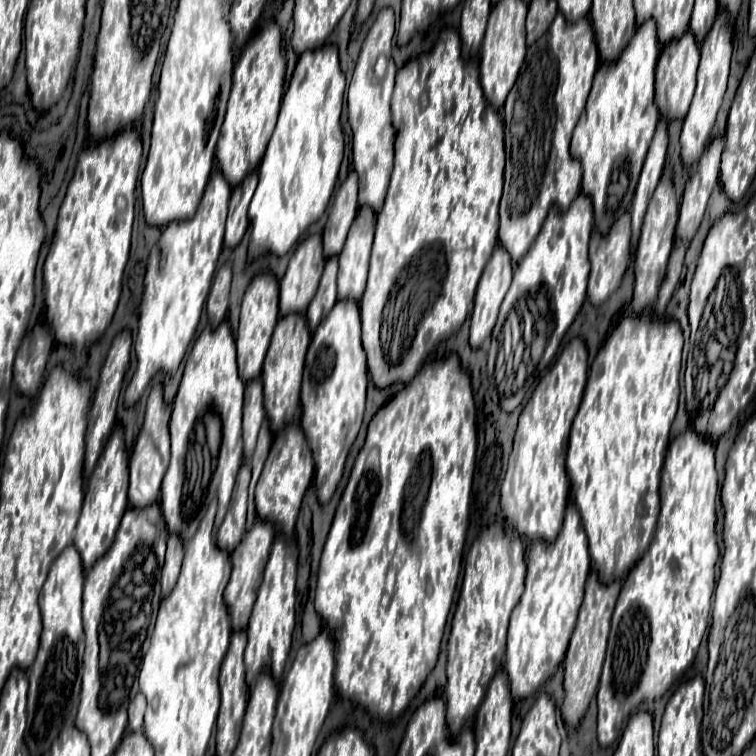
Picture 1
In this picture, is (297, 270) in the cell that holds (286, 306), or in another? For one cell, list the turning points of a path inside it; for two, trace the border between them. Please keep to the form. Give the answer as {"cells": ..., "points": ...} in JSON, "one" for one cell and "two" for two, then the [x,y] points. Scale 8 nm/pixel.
{"cells":"one","points":[[291,288]]}

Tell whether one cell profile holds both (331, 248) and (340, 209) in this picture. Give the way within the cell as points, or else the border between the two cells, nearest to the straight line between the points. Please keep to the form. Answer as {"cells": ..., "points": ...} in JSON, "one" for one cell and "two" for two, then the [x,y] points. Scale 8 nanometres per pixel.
{"cells":"one","points":[[332,234]]}

